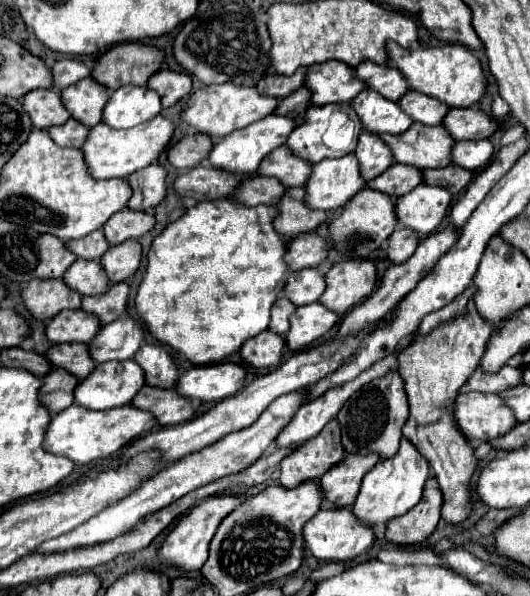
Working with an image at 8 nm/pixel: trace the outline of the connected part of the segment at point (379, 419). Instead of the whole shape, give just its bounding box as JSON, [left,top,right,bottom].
[337,370,407,458]

